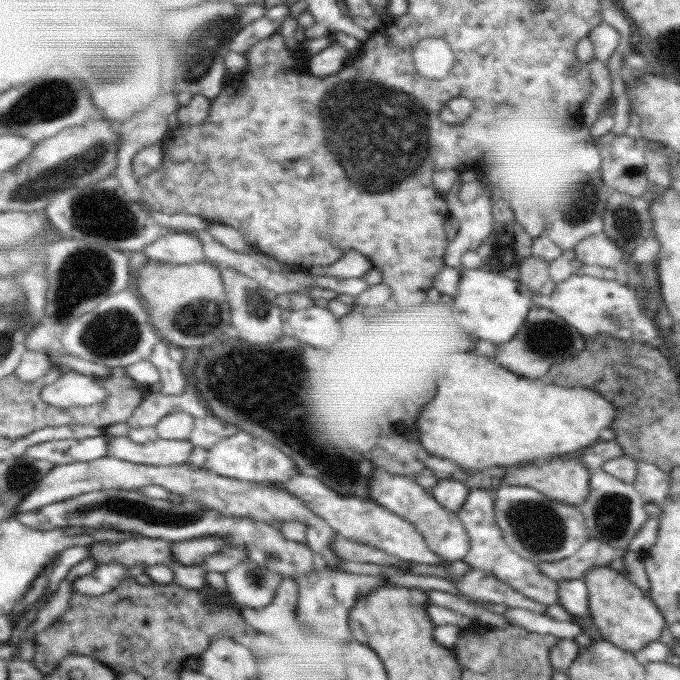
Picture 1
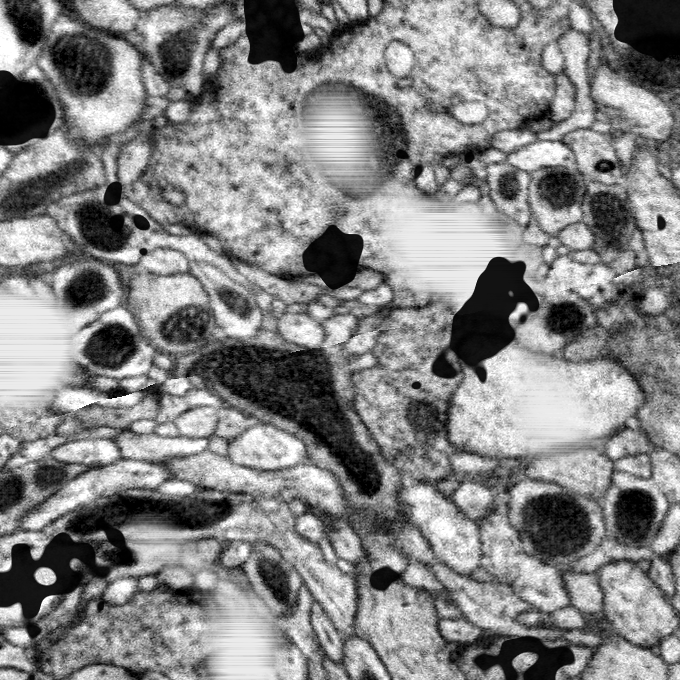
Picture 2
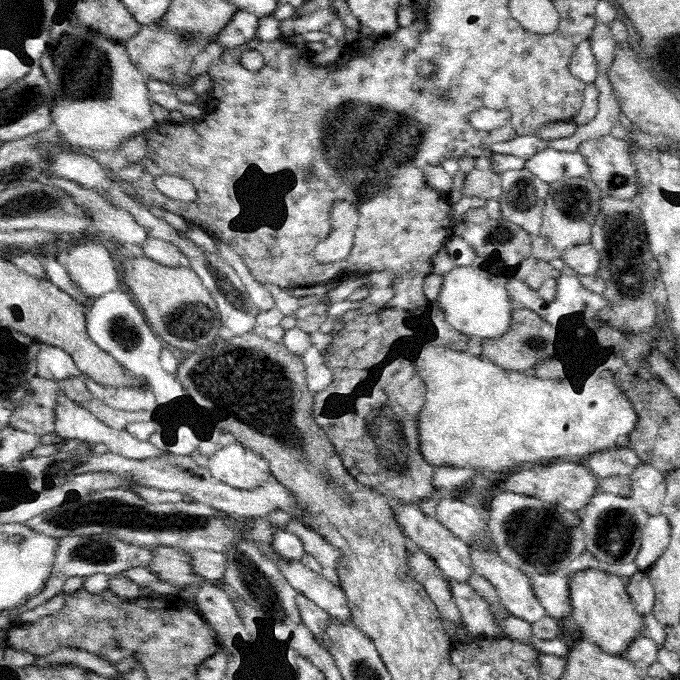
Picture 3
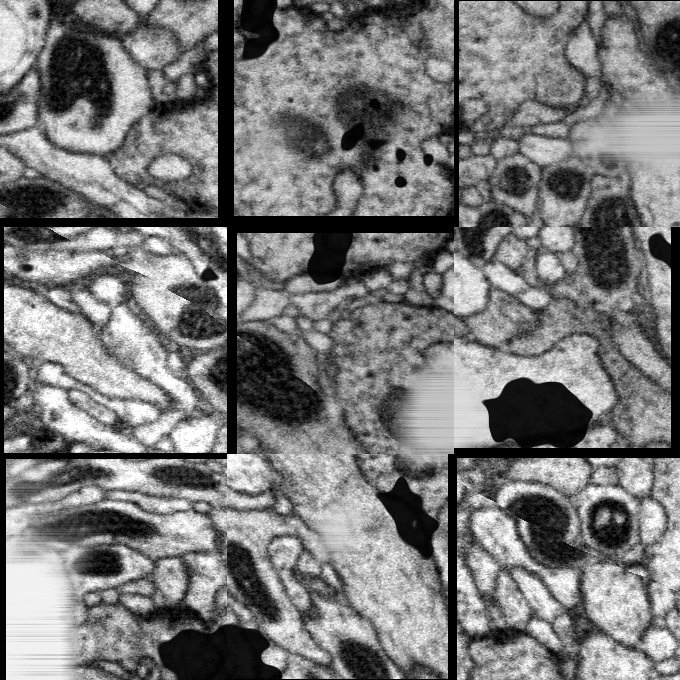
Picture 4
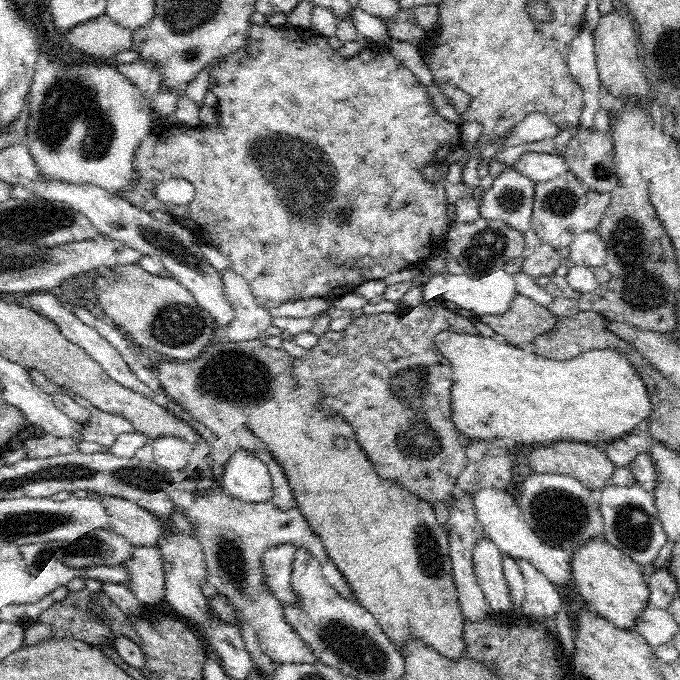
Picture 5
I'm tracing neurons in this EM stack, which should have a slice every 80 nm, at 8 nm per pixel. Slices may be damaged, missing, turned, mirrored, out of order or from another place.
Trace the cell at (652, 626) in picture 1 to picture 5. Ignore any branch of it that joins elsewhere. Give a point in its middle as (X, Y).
(604, 575)

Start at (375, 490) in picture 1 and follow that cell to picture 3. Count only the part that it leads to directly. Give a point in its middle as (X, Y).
(453, 556)

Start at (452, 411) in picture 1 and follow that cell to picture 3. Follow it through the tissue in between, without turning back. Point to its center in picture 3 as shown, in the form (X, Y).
(479, 416)

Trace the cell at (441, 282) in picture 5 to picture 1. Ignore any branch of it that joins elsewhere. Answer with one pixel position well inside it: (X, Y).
(493, 308)

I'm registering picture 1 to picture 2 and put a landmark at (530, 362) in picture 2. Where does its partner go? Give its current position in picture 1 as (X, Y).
(509, 378)

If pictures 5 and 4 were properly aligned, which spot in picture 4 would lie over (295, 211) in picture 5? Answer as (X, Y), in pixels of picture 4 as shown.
(303, 177)

